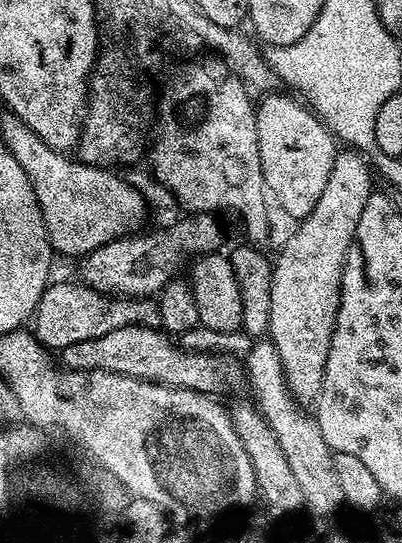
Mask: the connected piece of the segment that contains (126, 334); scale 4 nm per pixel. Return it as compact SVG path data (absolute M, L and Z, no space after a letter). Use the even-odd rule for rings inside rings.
M139 324L119 327L112 326L95 338L65 346L61 349L62 367L76 368L82 372L100 368L168 388L188 388L204 394L214 393L214 388L239 388L245 384L245 368L240 361L238 364L227 356L210 356L207 352L186 352L158 327L142 328Z

